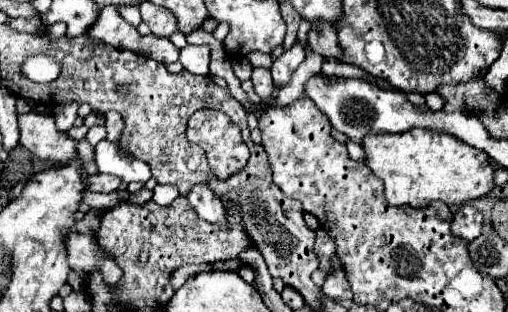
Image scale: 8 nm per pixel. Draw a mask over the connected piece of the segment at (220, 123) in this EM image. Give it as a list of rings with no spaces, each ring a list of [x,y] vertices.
[[[207,108],[207,110],[195,112],[187,124],[187,138],[189,138],[189,142],[193,142],[205,150],[209,167],[219,178],[229,178],[231,174],[239,172],[249,158],[249,148],[241,138],[239,126],[235,126],[231,122],[231,118],[227,118],[227,114],[217,112],[217,110]]]

